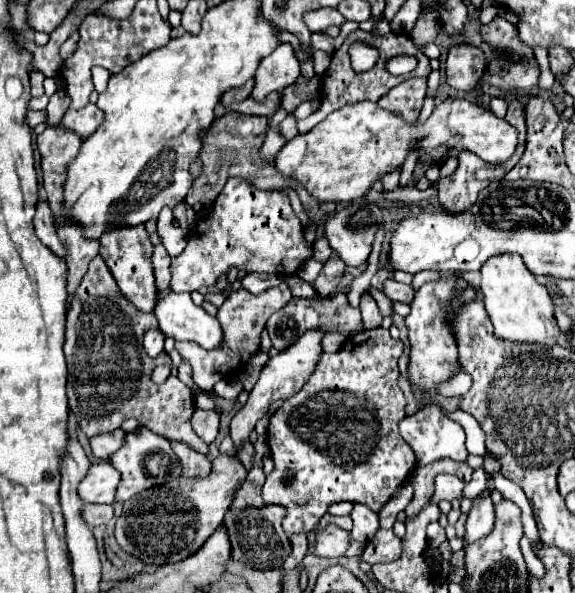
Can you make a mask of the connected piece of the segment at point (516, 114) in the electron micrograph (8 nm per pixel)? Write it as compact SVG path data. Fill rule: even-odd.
M515 101L511 107L509 107L509 115L507 115L509 119L513 119L513 125L517 127L517 131L519 131L519 145L517 145L517 151L513 153L513 157L509 159L509 161L505 161L503 165L489 165L489 163L485 163L483 159L479 159L479 157L475 157L475 153L469 153L469 151L461 151L459 153L459 165L457 165L457 169L449 175L449 177L439 177L435 183L433 183L433 187L437 189L437 199L439 199L439 203L443 205L443 209L447 209L447 211L451 211L451 213L457 213L457 211L463 211L463 209L469 209L475 201L477 201L477 193L481 191L481 189L485 189L491 181L501 181L503 177L505 177L505 173L507 171L511 171L511 167L521 159L521 155L523 155L523 151L525 151L525 137L527 137L527 123L525 123L525 107L523 107L523 103L519 103L519 101Z

